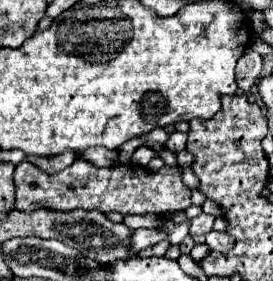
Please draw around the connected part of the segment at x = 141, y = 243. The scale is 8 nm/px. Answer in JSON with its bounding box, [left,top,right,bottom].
[131,229,165,253]

